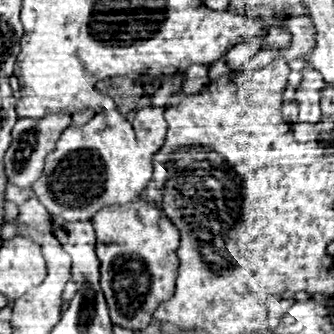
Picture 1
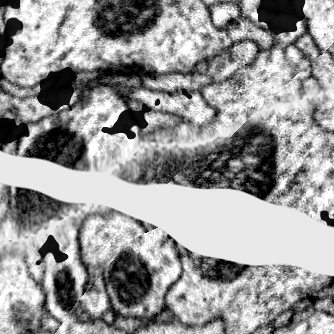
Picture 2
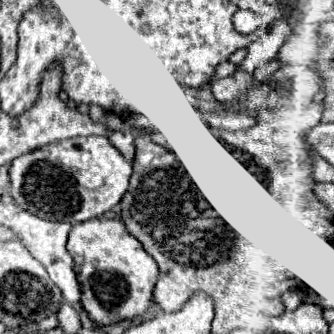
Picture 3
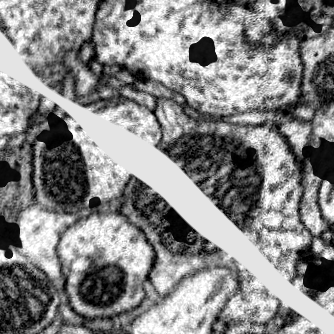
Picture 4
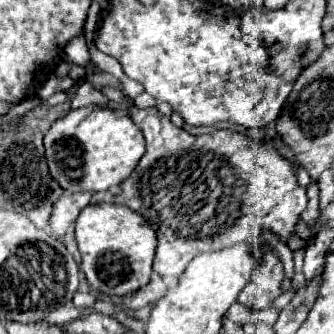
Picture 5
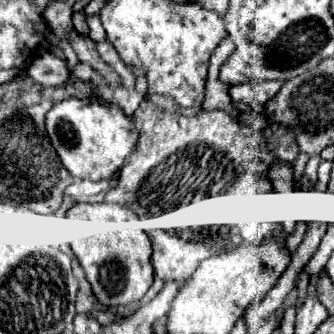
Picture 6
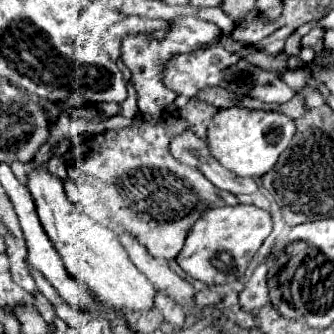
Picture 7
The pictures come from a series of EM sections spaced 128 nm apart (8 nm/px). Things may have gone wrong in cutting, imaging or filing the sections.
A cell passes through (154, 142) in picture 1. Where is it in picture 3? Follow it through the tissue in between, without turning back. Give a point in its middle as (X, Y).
(122, 140)

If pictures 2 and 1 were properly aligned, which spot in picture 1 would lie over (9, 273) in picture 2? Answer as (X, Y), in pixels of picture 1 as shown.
(25, 249)

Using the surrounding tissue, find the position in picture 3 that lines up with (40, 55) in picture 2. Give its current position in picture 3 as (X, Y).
(39, 74)

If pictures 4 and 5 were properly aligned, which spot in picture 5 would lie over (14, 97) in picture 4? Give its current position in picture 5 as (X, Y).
(16, 95)

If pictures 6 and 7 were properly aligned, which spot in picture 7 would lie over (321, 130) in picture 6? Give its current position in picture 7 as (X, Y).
(10, 148)

